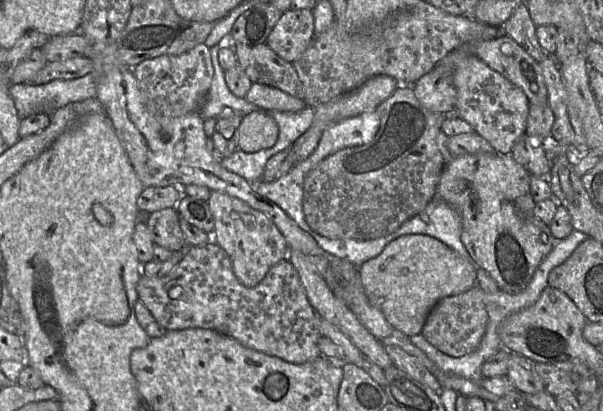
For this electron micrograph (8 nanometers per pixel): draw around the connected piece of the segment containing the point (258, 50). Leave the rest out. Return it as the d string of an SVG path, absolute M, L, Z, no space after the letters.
M236 43L233 48L238 64L253 83L275 87L302 100L305 98L302 82L293 63L282 59L266 43Z

